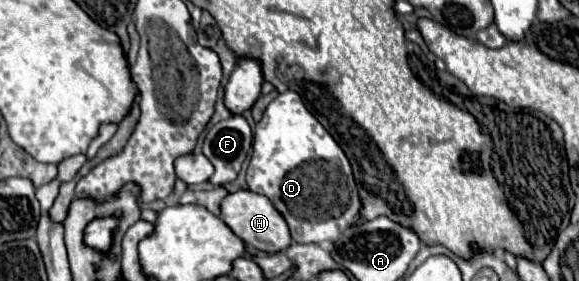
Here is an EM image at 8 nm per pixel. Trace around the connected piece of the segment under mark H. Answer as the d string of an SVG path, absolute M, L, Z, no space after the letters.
M240 190L240 192L228 194L222 200L222 214L220 214L220 218L230 226L230 230L238 238L244 240L246 246L252 246L256 250L274 254L274 252L284 252L292 244L286 220L272 206L272 202L266 196L262 196L262 194L254 194L250 190Z

